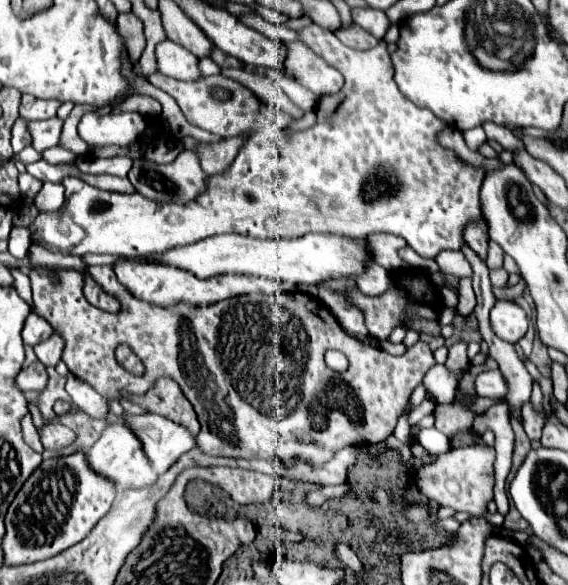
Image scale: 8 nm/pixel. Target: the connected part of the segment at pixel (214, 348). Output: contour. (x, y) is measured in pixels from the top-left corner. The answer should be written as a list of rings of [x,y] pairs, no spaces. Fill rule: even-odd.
[[[90,266],[90,274],[92,274],[92,278],[94,278],[94,280],[96,280],[108,294],[116,294],[116,298],[118,298],[120,304],[122,304],[120,314],[108,314],[108,312],[104,312],[104,310],[98,310],[98,308],[94,308],[94,306],[84,298],[84,294],[82,294],[82,288],[84,288],[84,278],[82,278],[82,274],[74,274],[72,270],[50,270],[50,268],[38,268],[38,270],[32,270],[32,272],[30,272],[32,292],[34,292],[34,306],[36,306],[38,316],[42,316],[44,320],[48,320],[50,326],[56,328],[56,330],[62,334],[62,338],[66,340],[66,348],[64,348],[64,356],[62,356],[62,360],[66,362],[66,366],[70,368],[72,374],[76,374],[78,378],[90,382],[92,388],[94,388],[96,392],[100,392],[104,398],[118,398],[118,400],[122,400],[122,394],[120,394],[122,390],[132,392],[132,394],[144,394],[148,388],[152,388],[154,380],[158,380],[160,376],[172,376],[172,378],[180,384],[180,388],[184,390],[186,398],[192,402],[192,406],[194,406],[194,410],[196,410],[196,414],[198,414],[198,420],[200,420],[200,426],[202,426],[200,434],[196,436],[198,448],[202,448],[202,450],[204,450],[206,454],[210,454],[210,456],[262,458],[262,460],[272,460],[272,458],[278,456],[278,458],[282,458],[284,462],[290,460],[292,456],[302,456],[302,458],[308,458],[308,460],[312,460],[312,462],[316,462],[316,464],[322,464],[322,462],[326,462],[328,458],[332,458],[336,450],[340,450],[340,448],[344,448],[344,446],[352,446],[352,444],[360,444],[360,442],[366,442],[366,444],[378,444],[378,442],[384,442],[384,440],[394,432],[394,428],[396,428],[396,420],[398,420],[398,416],[402,414],[402,410],[406,408],[412,390],[422,382],[424,374],[436,364],[430,346],[428,346],[426,342],[422,342],[422,340],[418,340],[414,346],[410,346],[410,348],[406,350],[406,354],[402,354],[402,356],[392,356],[392,354],[388,354],[388,352],[384,352],[384,350],[380,350],[380,348],[362,344],[360,340],[348,336],[348,334],[340,328],[336,316],[332,316],[332,312],[330,312],[318,298],[314,298],[314,296],[310,296],[310,294],[304,294],[304,292],[298,292],[298,294],[296,294],[296,292],[294,292],[294,294],[290,292],[290,294],[278,294],[278,296],[246,294],[246,296],[236,296],[236,298],[220,300],[220,302],[216,302],[216,304],[202,306],[202,308],[200,308],[200,306],[192,306],[192,304],[174,304],[174,306],[162,308],[162,306],[154,306],[154,304],[140,306],[140,300],[138,300],[136,296],[132,296],[132,294],[118,282],[116,274],[112,272],[112,266]],[[50,274],[56,276],[56,282],[50,278]],[[118,344],[128,344],[128,346],[140,356],[140,360],[142,360],[142,364],[144,364],[144,368],[146,368],[142,376],[134,376],[134,374],[126,372],[126,370],[116,362],[116,358],[114,358],[114,350],[116,350]],[[330,348],[332,348],[332,350],[340,350],[340,352],[344,352],[344,356],[348,358],[350,366],[348,366],[348,370],[346,370],[344,374],[334,372],[334,370],[330,370],[330,368],[326,366],[326,362],[324,362],[324,352],[330,350]],[[234,382],[240,382],[240,386],[242,386],[242,396],[240,396],[240,392],[234,388]],[[262,384],[284,384],[284,386],[280,386],[278,390],[274,388],[272,394],[266,394],[266,392],[260,390]],[[270,396],[280,396],[280,400],[282,400],[282,410],[284,410],[284,416],[282,416],[282,418],[272,418],[270,414],[262,414],[260,408],[256,408],[256,406],[252,406],[250,402],[246,402],[246,400],[270,400]]]

